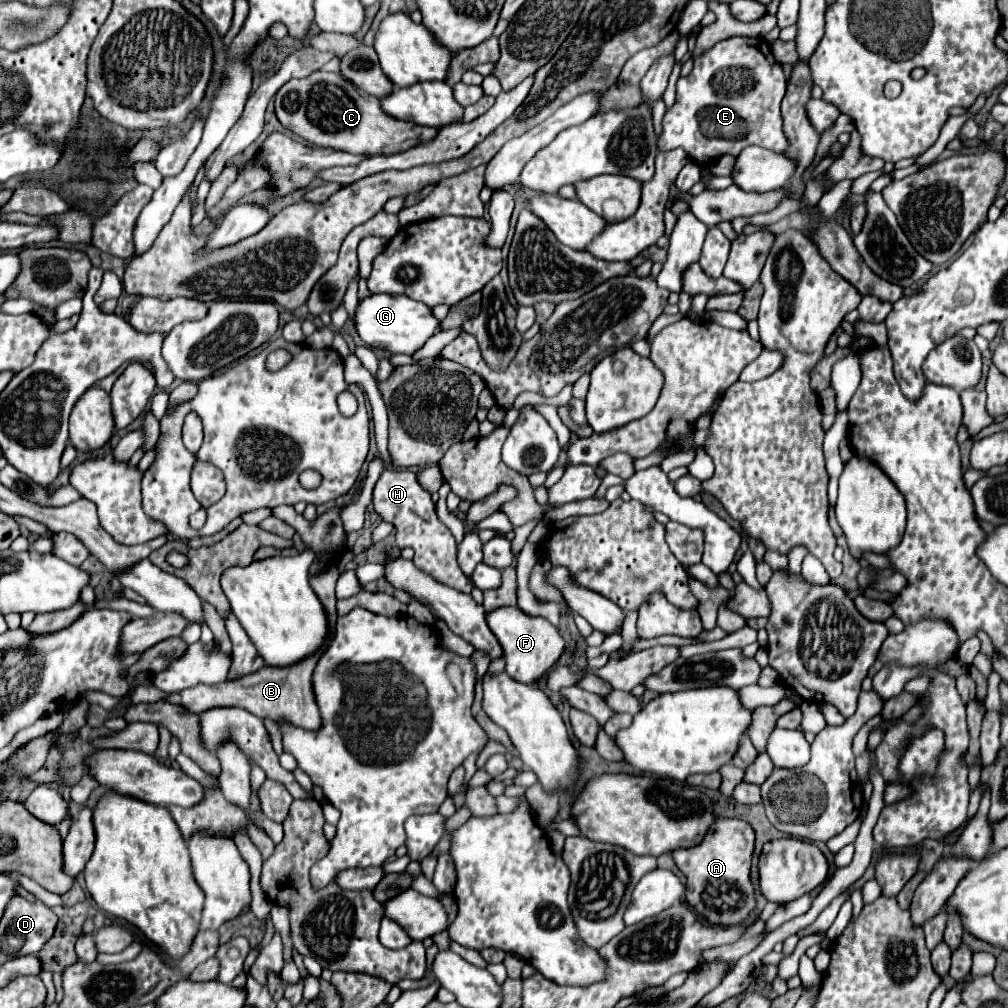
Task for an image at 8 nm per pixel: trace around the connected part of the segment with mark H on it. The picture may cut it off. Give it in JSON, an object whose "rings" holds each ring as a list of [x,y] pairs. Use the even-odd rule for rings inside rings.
{"rings":[[[388,468],[382,472],[380,480],[376,482],[374,488],[374,498],[372,498],[374,510],[382,516],[382,520],[392,522],[396,526],[396,544],[398,548],[414,548],[414,564],[428,572],[432,578],[436,578],[442,584],[448,584],[450,588],[456,588],[460,592],[470,594],[474,584],[464,572],[460,570],[456,562],[456,540],[452,532],[438,520],[434,502],[430,494],[418,484],[416,474],[410,470],[394,470]]]}

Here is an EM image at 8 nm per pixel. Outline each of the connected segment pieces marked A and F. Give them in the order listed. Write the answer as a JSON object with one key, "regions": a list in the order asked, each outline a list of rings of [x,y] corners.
{"regions":[[[[716,818],[698,846],[680,848],[672,858],[686,876],[686,900],[710,924],[740,924],[754,912],[756,888],[750,880],[754,834],[744,820]]],[[[500,608],[492,614],[486,614],[488,626],[498,638],[504,658],[506,658],[506,672],[510,678],[516,678],[522,684],[534,684],[540,678],[544,678],[550,668],[560,660],[560,656],[566,650],[564,638],[558,634],[558,628],[552,626],[544,618],[532,618],[526,616],[520,608]]]]}

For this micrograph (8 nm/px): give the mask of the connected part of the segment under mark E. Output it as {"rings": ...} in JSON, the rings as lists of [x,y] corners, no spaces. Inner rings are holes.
{"rings":[[[744,36],[726,38],[700,58],[694,58],[694,70],[678,80],[676,102],[662,118],[658,150],[684,148],[698,164],[708,164],[724,154],[736,156],[750,144],[772,152],[784,152],[788,146],[780,118],[784,92],[786,78],[768,42],[764,44],[762,38]],[[716,72],[718,90],[714,82]]]}

